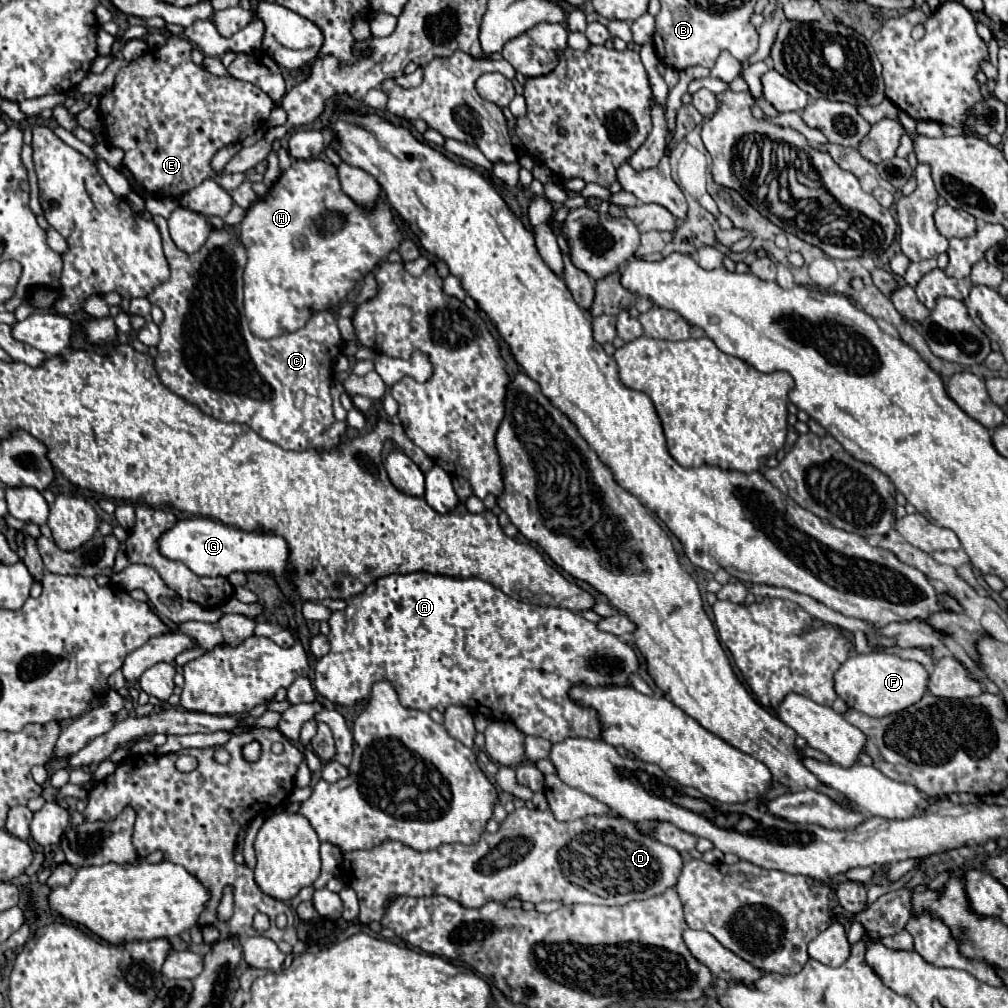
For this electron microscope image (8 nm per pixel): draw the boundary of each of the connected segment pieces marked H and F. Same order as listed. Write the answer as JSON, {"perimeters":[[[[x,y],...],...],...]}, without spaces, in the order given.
{"perimeters":[[[[323,159],[293,161],[293,165],[279,177],[269,193],[249,207],[239,235],[249,257],[243,275],[245,313],[251,333],[263,339],[297,331],[307,323],[311,309],[319,311],[341,303],[355,283],[365,273],[373,271],[379,261],[403,241],[403,235],[393,221],[391,207],[381,197],[369,209],[353,203],[353,199],[349,199],[349,195],[345,195],[339,187],[335,165]]],[[[889,653],[851,655],[835,673],[835,693],[855,711],[869,717],[885,717],[917,703],[927,691],[927,679],[927,671],[917,661],[907,661]]]]}

